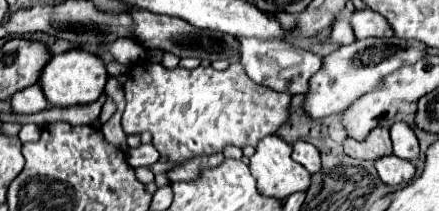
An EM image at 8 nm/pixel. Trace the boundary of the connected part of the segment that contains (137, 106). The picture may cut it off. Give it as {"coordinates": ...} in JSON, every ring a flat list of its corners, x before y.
{"coordinates":[[143,61,139,65,129,67,129,79,123,87,125,91,125,111,123,111,123,131,127,135,131,133,143,133,149,131,153,135,153,145,161,155,167,155,169,161,185,163,191,157,197,155,213,155,221,153,225,145,257,145,265,135,273,135,289,115,289,101,291,95,269,91,269,87,261,87,259,83,253,83,249,75,245,75,245,69,241,63,231,63,225,71,215,71,213,67,197,67,197,69,165,69,159,63]]}

